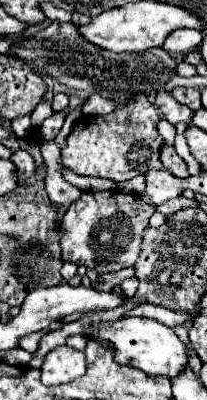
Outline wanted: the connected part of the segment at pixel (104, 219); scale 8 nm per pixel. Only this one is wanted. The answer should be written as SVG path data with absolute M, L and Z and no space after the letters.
M120 190L82 192L82 196L68 206L62 218L62 258L66 262L82 264L88 270L96 270L98 274L134 266L140 256L144 230L150 226L148 220L154 212L156 208L146 204L138 194L126 194Z

